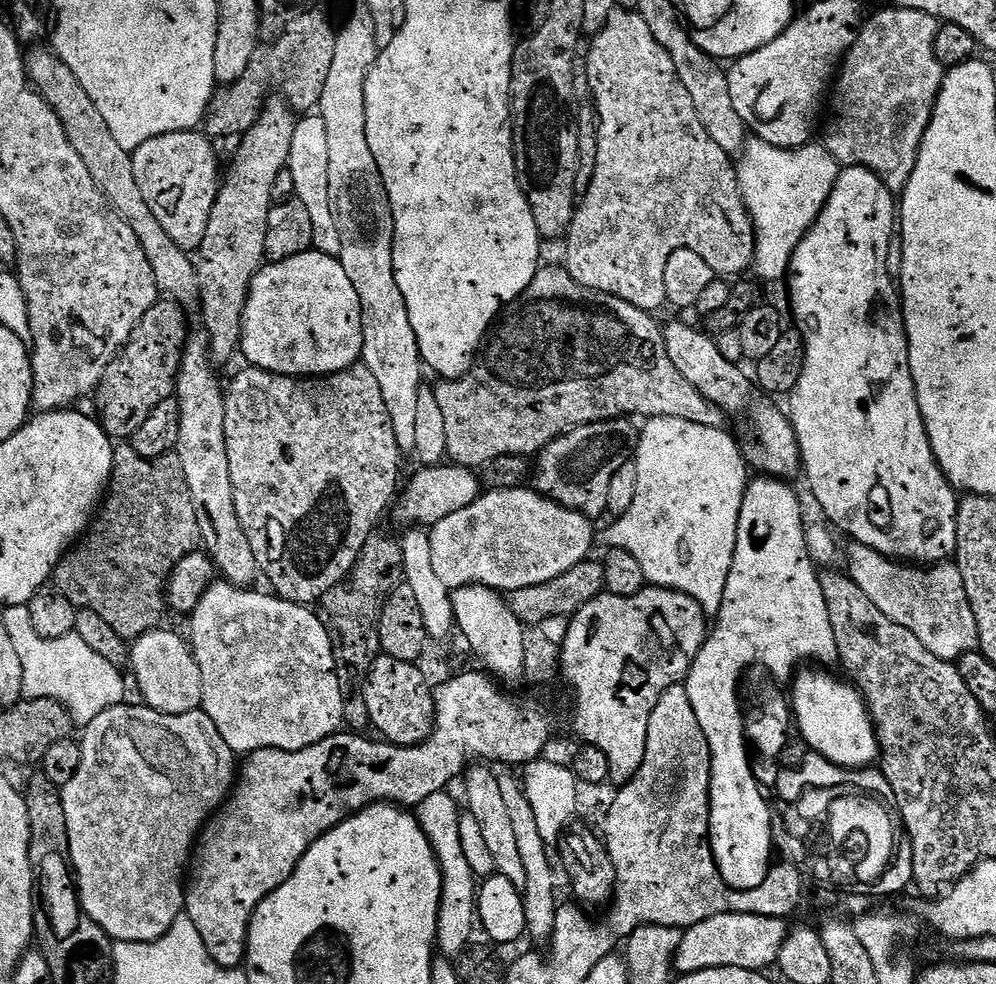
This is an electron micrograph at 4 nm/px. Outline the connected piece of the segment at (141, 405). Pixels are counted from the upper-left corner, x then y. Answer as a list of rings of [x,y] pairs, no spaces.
[[[171,298],[157,299],[156,304],[146,310],[127,344],[108,363],[94,397],[99,422],[113,441],[131,441],[134,430],[151,417],[154,408],[174,396],[180,358],[190,335],[184,312],[185,309]]]

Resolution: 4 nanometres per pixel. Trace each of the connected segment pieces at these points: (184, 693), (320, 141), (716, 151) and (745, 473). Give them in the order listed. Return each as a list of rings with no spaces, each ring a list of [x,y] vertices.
[[[161,626],[142,634],[130,648],[130,669],[144,695],[143,703],[162,714],[190,714],[202,705],[202,674],[189,641]]]
[[[318,114],[301,117],[295,126],[286,170],[293,175],[295,199],[302,202],[310,212],[310,222],[314,229],[312,248],[328,257],[338,258],[342,250],[342,240],[330,208],[329,160],[330,149],[327,143],[325,120]]]
[[[620,14],[615,17],[614,23],[604,27],[603,32],[595,33],[594,39],[596,40],[592,44],[592,49],[587,49],[586,55],[589,60],[589,82],[592,87],[592,98],[595,101],[595,110],[598,117],[599,128],[597,130],[597,144],[598,144],[598,158],[597,166],[594,169],[593,181],[590,182],[590,188],[585,194],[584,200],[579,201],[576,217],[572,219],[572,224],[568,227],[566,233],[566,241],[568,240],[568,261],[566,261],[566,267],[569,274],[579,282],[582,286],[586,286],[590,290],[595,292],[601,292],[602,294],[610,294],[611,296],[617,296],[622,298],[622,302],[630,302],[630,306],[638,306],[644,312],[651,312],[653,314],[659,313],[660,307],[665,307],[666,301],[664,298],[664,275],[666,274],[666,262],[670,258],[670,254],[674,254],[674,250],[694,250],[694,254],[698,254],[698,258],[706,261],[706,266],[710,266],[710,270],[713,274],[720,278],[733,278],[732,276],[740,276],[744,271],[753,267],[756,258],[756,231],[752,225],[752,219],[750,214],[746,210],[744,205],[744,199],[742,198],[742,190],[740,189],[740,183],[736,177],[736,164],[733,157],[729,153],[722,150],[722,146],[718,146],[714,142],[714,138],[710,138],[710,134],[706,134],[706,126],[702,126],[702,118],[698,118],[698,110],[694,110],[694,101],[690,99],[690,94],[686,94],[686,86],[682,86],[682,82],[678,78],[678,74],[674,70],[674,62],[670,62],[670,54],[666,54],[666,50],[662,50],[662,46],[658,46],[658,42],[652,39],[650,34],[650,26],[646,26],[646,22],[638,14],[633,15],[633,20],[627,20],[627,15]]]
[[[653,416],[647,421],[645,428],[638,432],[638,441],[634,453],[634,463],[638,470],[638,487],[634,493],[634,503],[626,514],[622,514],[611,522],[612,525],[604,532],[605,549],[617,548],[618,550],[630,550],[634,558],[642,566],[642,574],[646,574],[648,584],[658,588],[678,590],[682,594],[690,594],[702,606],[704,615],[709,618],[716,617],[722,606],[722,594],[726,594],[726,578],[730,578],[730,566],[734,562],[734,546],[738,542],[738,518],[742,514],[742,502],[750,483],[750,469],[740,453],[740,446],[731,431],[724,428],[711,428],[710,426],[698,426],[698,422],[686,422],[686,418],[670,418],[669,416]]]

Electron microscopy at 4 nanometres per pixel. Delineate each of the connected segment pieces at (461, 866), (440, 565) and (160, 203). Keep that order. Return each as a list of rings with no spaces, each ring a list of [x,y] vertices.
[[[447,791],[430,794],[425,802],[416,809],[416,817],[420,828],[431,842],[435,850],[443,874],[443,897],[439,906],[439,926],[437,928],[437,943],[441,953],[448,958],[459,957],[474,930],[478,920],[478,878],[470,868],[466,854],[462,851],[460,810],[455,800]]]
[[[532,486],[485,491],[474,503],[466,506],[466,510],[458,510],[450,514],[450,518],[442,518],[442,522],[431,525],[428,537],[434,571],[437,572],[438,579],[453,590],[481,584],[487,588],[495,588],[501,594],[511,594],[526,586],[538,586],[566,574],[566,570],[578,566],[578,562],[589,559],[592,524],[589,517],[564,508]]]
[[[200,130],[171,132],[150,138],[131,152],[134,178],[146,206],[150,206],[162,230],[189,254],[195,253],[206,238],[206,226],[222,183],[222,168],[220,172],[216,148],[211,143],[215,144]]]

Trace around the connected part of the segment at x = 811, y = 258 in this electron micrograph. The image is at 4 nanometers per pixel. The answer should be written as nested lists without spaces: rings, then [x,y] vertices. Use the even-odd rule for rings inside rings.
[[[844,168],[836,180],[834,190],[830,194],[824,209],[818,214],[812,228],[802,238],[802,242],[794,250],[792,265],[786,277],[790,316],[796,319],[794,328],[800,332],[804,340],[804,369],[797,385],[787,397],[787,415],[790,417],[798,446],[800,447],[800,463],[803,475],[808,475],[808,488],[816,499],[818,507],[824,511],[823,519],[833,529],[845,532],[855,543],[870,546],[870,550],[878,550],[878,554],[890,556],[893,560],[911,562],[916,566],[931,566],[951,561],[956,554],[958,542],[958,510],[960,500],[957,489],[944,476],[938,466],[934,450],[930,446],[930,438],[926,434],[926,426],[922,418],[922,410],[918,406],[914,378],[910,374],[910,354],[908,339],[904,329],[904,313],[902,301],[898,295],[897,285],[890,274],[886,274],[886,254],[890,254],[890,242],[898,228],[898,200],[880,178],[865,168]]]

